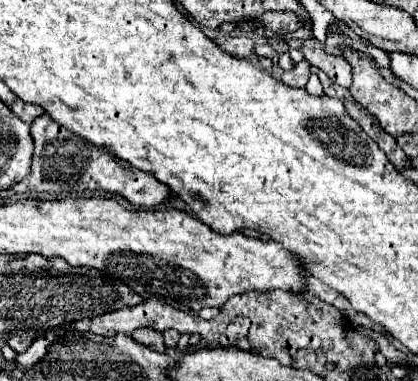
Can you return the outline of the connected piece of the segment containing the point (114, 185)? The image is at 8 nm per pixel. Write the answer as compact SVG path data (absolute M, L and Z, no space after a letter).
M47 113L37 117L31 125L31 137L35 141L31 173L25 179L29 191L39 195L71 195L73 191L109 191L125 197L135 207L155 207L169 199L167 187L147 173L119 173L119 163L107 155L101 147L89 145L85 139L73 135L69 129L55 123Z

